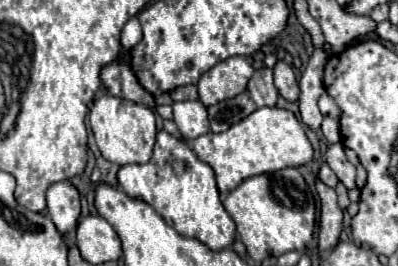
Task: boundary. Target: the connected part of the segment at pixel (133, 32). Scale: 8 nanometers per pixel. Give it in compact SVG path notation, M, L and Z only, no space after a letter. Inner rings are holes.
M133 16L133 18L125 24L125 28L123 28L123 32L121 32L121 44L123 44L125 50L131 50L135 44L141 42L141 38L143 38L141 24L139 24L139 20Z

